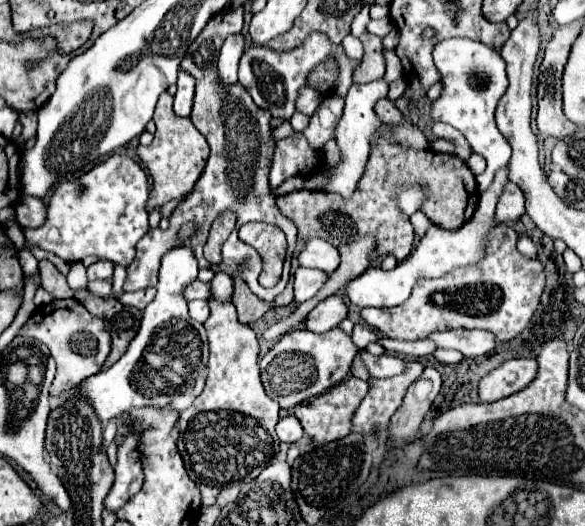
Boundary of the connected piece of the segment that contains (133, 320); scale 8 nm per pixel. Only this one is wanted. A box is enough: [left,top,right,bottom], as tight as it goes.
[81,293,141,371]

